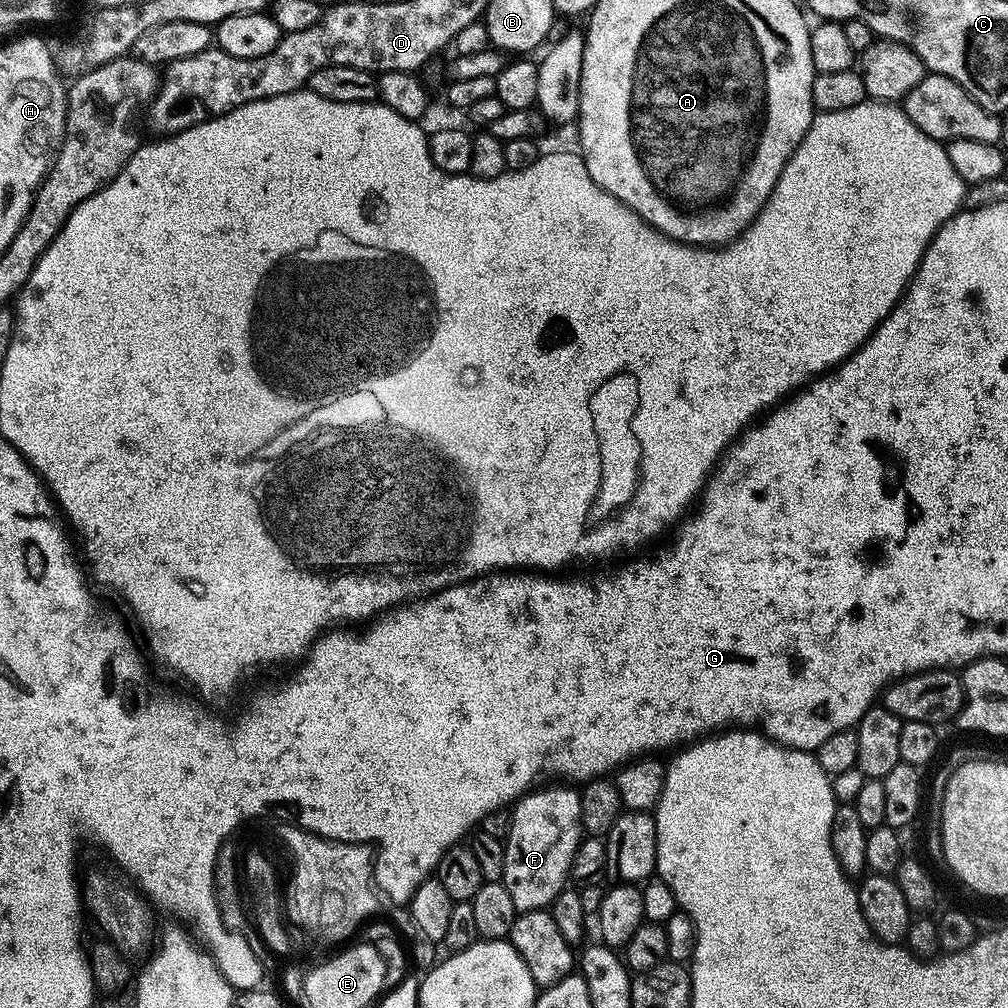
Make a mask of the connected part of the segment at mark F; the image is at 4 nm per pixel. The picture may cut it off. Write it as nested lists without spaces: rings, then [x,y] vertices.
[[[572,786],[564,787],[568,788],[529,791],[511,809],[512,825],[504,841],[506,870],[502,883],[510,890],[517,913],[547,909],[559,892],[565,891],[564,883],[569,883],[582,829],[579,791]]]

